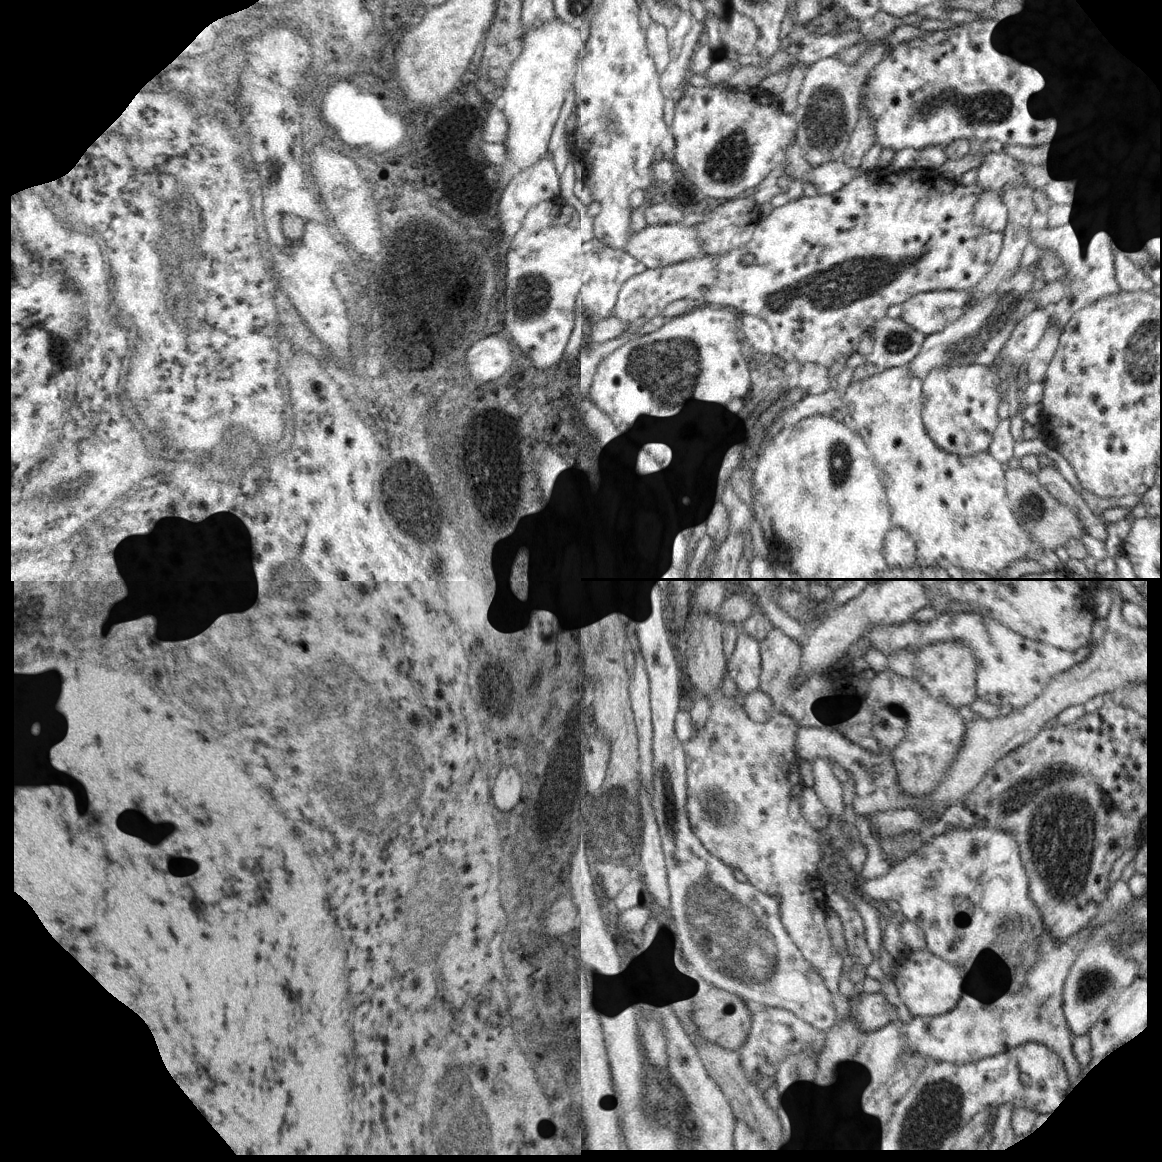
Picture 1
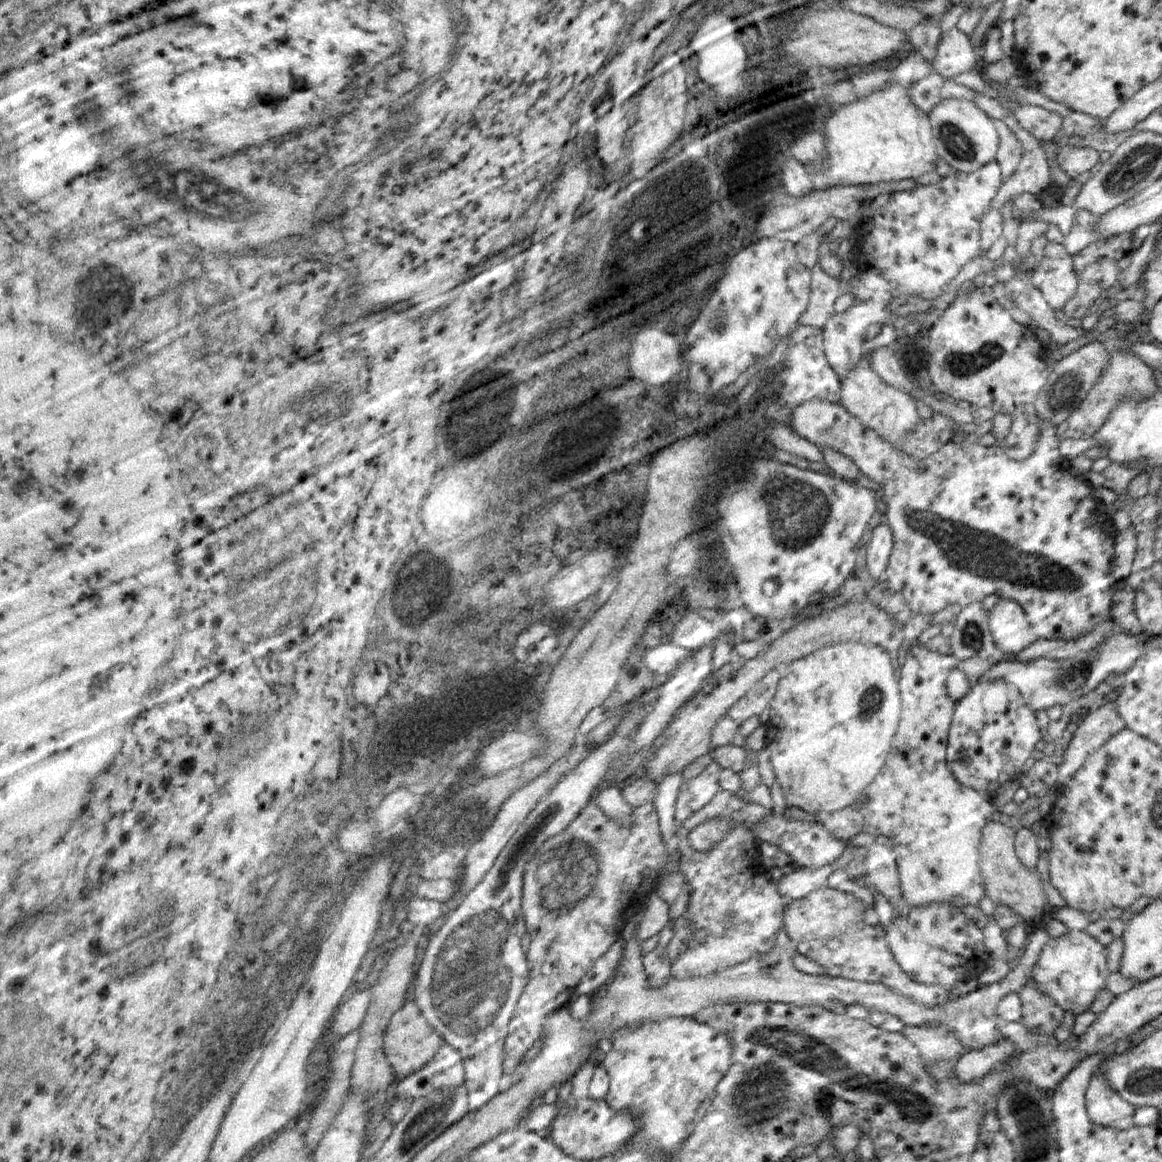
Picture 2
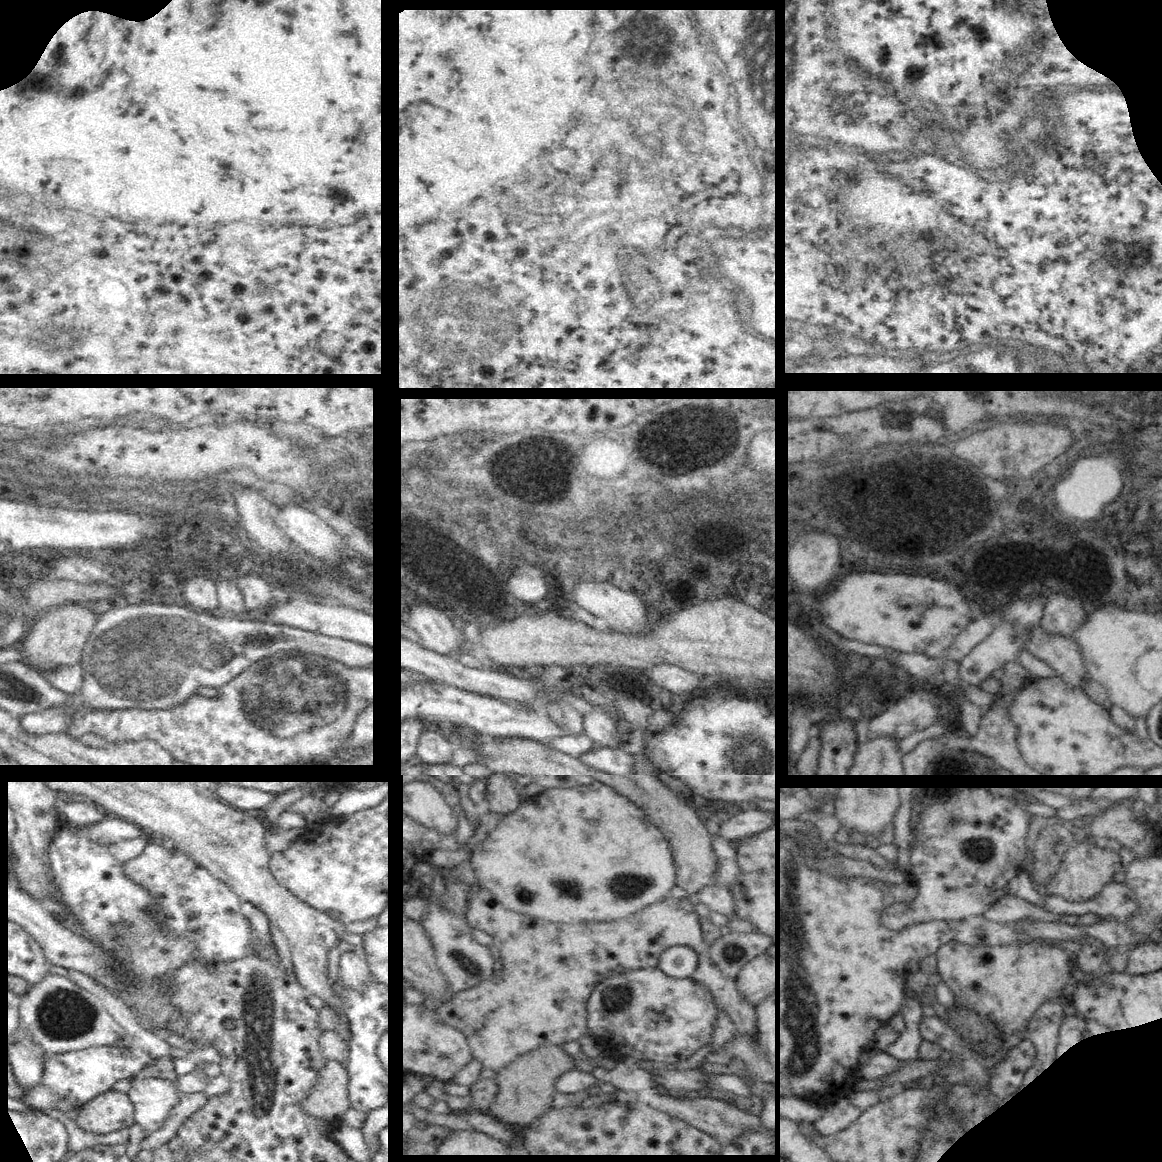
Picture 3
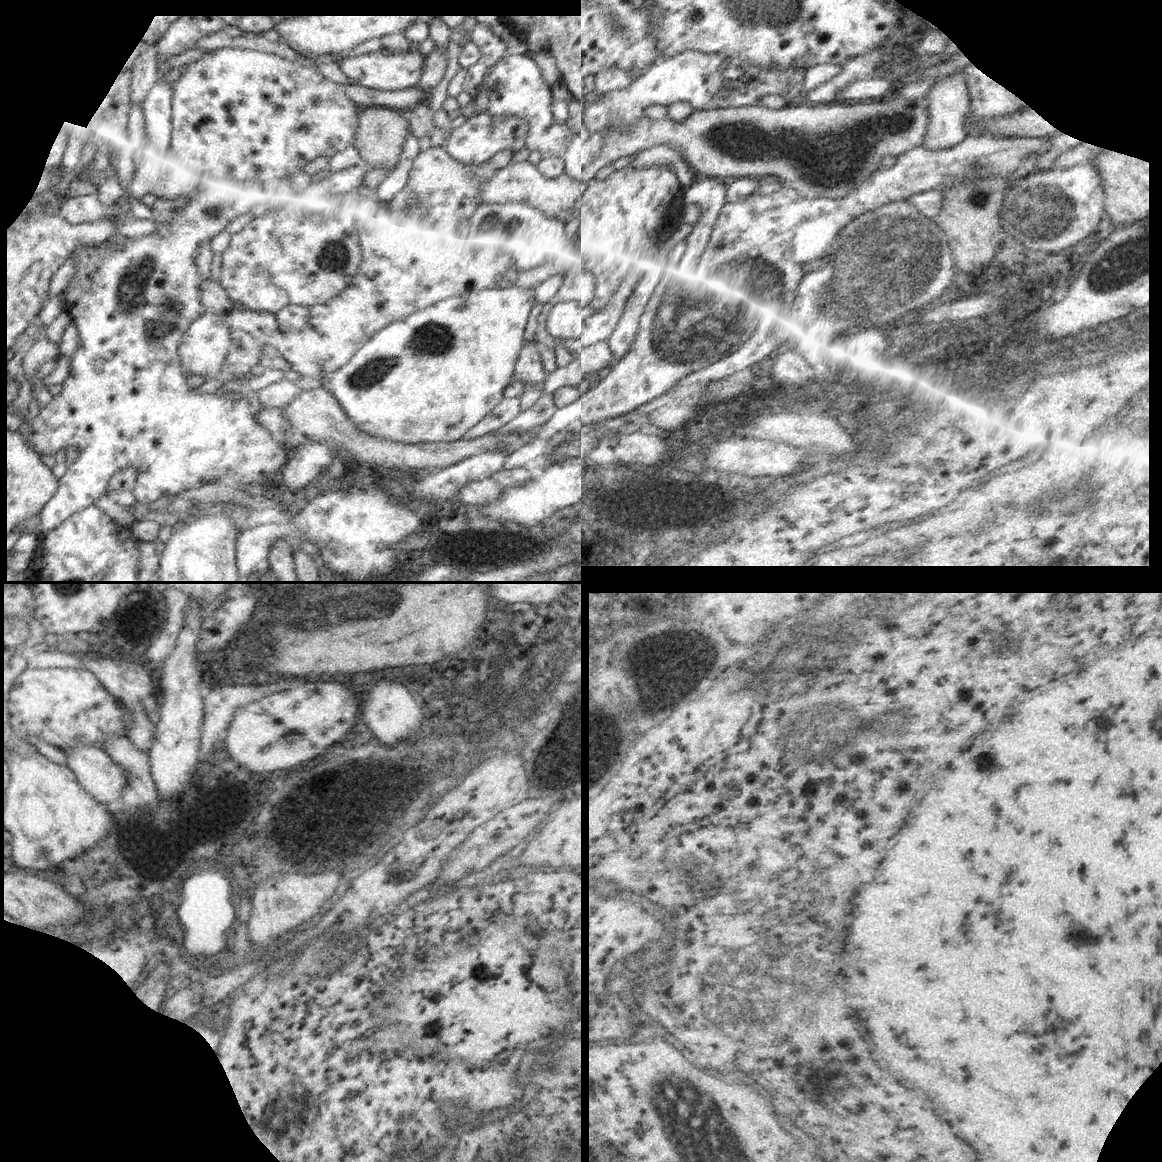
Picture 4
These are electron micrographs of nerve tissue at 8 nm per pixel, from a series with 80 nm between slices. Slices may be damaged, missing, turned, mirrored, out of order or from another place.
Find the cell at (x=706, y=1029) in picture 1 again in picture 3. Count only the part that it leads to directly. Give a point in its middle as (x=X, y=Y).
(x=58, y=636)

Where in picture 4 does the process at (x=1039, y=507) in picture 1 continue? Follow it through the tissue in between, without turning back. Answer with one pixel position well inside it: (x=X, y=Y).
(x=382, y=132)

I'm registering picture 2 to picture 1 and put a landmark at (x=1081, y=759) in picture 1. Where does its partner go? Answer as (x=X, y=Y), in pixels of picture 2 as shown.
(x=829, y=1052)

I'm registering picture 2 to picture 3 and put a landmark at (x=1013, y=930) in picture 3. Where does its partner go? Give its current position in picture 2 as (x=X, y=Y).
(x=1079, y=360)

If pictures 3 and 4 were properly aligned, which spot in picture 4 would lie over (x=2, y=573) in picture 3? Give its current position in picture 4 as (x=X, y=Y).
(x=1069, y=258)

